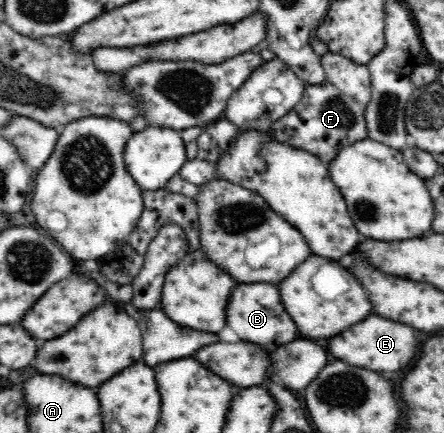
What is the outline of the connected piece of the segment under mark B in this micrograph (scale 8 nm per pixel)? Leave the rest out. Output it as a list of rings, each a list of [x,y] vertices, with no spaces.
[[[259,282],[259,284],[237,284],[235,290],[231,292],[231,302],[227,304],[227,324],[233,328],[241,340],[245,342],[255,342],[263,346],[265,350],[275,350],[281,344],[293,342],[299,338],[299,332],[285,312],[281,298],[279,298],[279,288]]]

